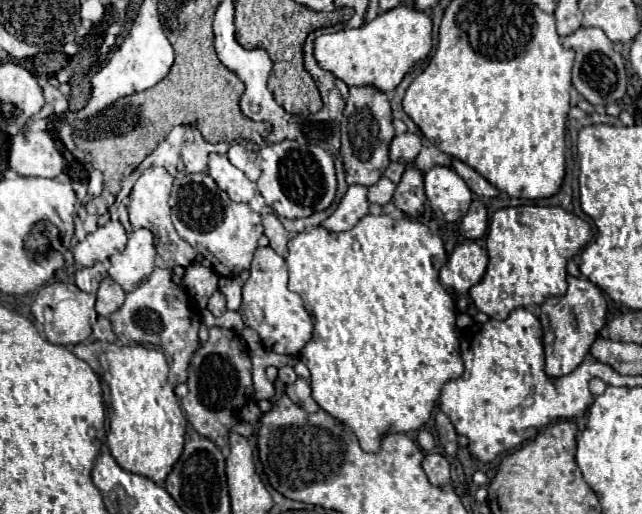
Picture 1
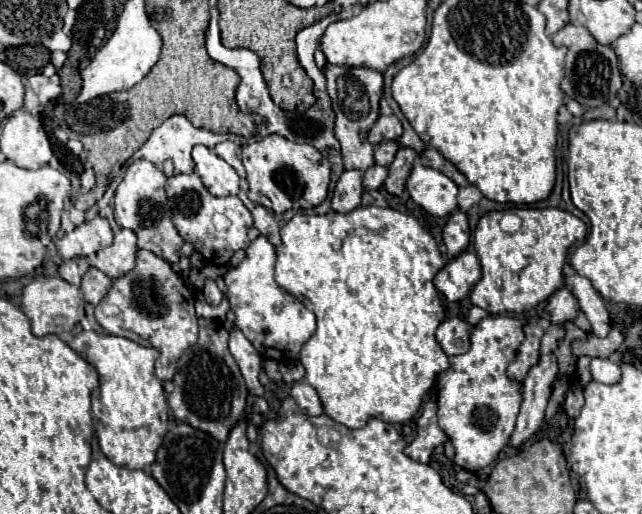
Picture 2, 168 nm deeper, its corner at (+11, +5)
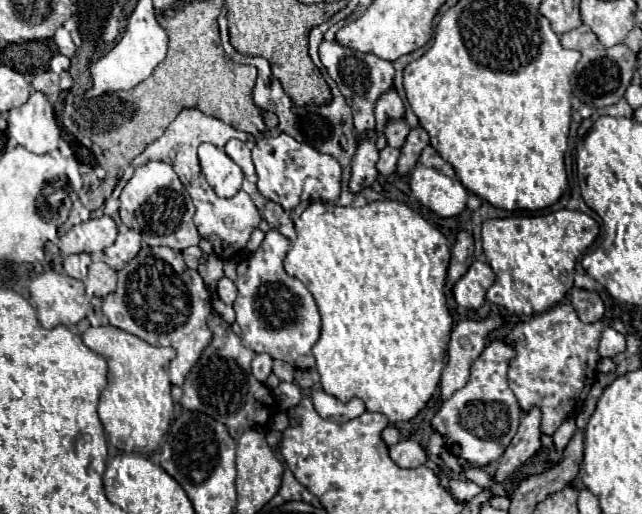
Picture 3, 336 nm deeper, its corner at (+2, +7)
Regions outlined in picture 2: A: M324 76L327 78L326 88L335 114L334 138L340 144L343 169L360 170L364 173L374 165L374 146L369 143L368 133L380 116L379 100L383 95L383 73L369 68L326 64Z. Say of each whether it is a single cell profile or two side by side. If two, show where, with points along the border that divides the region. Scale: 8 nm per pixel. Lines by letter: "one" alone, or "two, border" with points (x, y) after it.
A: one

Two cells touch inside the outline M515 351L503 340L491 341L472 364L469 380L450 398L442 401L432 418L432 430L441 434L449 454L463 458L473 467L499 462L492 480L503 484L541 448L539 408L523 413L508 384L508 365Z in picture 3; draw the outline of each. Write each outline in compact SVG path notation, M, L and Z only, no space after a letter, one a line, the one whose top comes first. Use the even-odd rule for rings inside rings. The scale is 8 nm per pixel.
M503 340L491 341L472 364L466 385L456 390L450 398L442 401L431 420L432 422L430 422L433 432L441 434L444 438L448 453L463 458L473 467L483 468L487 464L499 461L504 451L506 451L506 447L511 444L512 438L516 435L520 425L523 411L518 404L514 391L511 390L508 384L507 378L508 365L514 356L515 351L507 346Z
M532 408L523 413L516 435L506 447L506 451L498 461L498 470L492 476L496 484L503 484L508 477L516 476L522 464L531 459L541 448L540 419L539 408Z

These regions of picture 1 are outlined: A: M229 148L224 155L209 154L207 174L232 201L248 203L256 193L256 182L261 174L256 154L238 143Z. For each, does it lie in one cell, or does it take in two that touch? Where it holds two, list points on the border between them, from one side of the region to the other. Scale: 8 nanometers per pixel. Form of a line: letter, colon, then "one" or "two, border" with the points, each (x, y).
A: two, border (225, 154), (236, 167), (255, 182)

